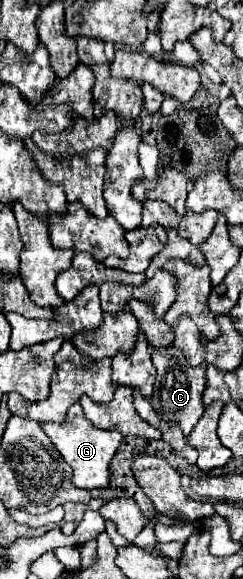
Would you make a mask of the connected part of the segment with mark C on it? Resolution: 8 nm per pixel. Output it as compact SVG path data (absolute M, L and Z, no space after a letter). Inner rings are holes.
M175 347L169 349L153 349L153 365L157 369L157 379L155 379L155 391L151 397L151 405L155 409L155 413L159 413L159 417L163 419L173 419L181 425L183 435L189 435L191 429L197 425L197 421L203 415L203 389L205 389L205 365L199 367L191 367L187 363L187 359L183 357L183 353Z

